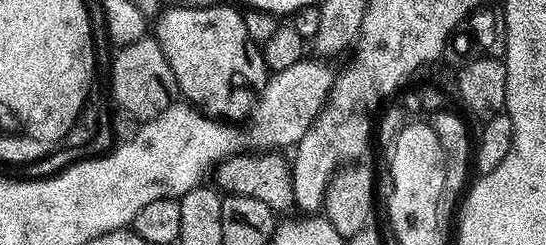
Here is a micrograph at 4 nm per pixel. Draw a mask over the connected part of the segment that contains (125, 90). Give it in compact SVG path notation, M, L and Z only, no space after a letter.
M146 35L136 43L119 46L112 61L112 97L123 112L134 115L141 122L156 117L174 103L177 96L174 71L166 63L166 55L155 36Z

